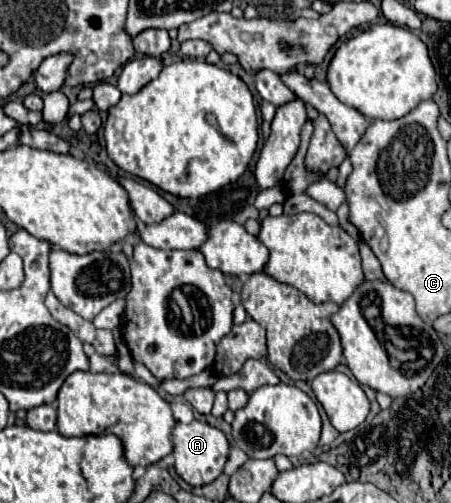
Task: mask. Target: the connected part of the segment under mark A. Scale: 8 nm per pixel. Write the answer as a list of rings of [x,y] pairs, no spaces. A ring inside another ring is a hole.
[[[191,421],[189,425],[177,423],[171,433],[171,441],[173,441],[175,471],[189,485],[193,487],[209,485],[223,473],[223,465],[229,455],[229,441],[221,429],[211,427],[207,421]]]

